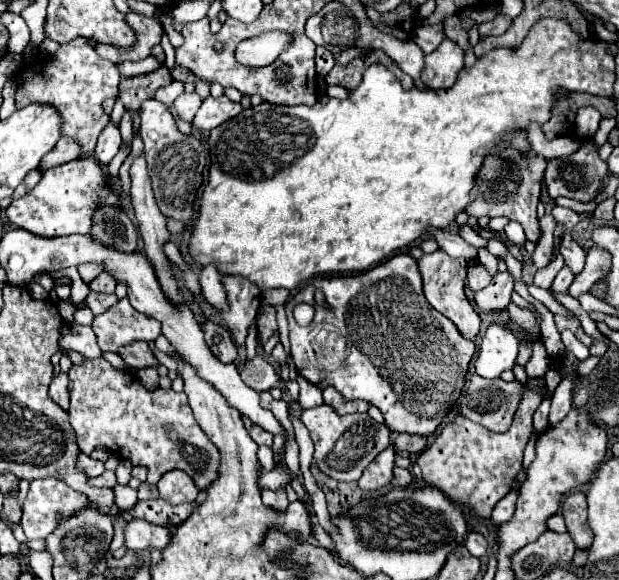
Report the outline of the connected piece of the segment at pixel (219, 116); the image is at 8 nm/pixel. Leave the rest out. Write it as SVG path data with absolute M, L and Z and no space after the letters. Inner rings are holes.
M209 96L203 100L203 104L197 110L191 126L195 130L213 130L219 124L223 124L225 120L237 116L241 110L243 110L243 106L231 102L227 96L221 96L221 98Z

